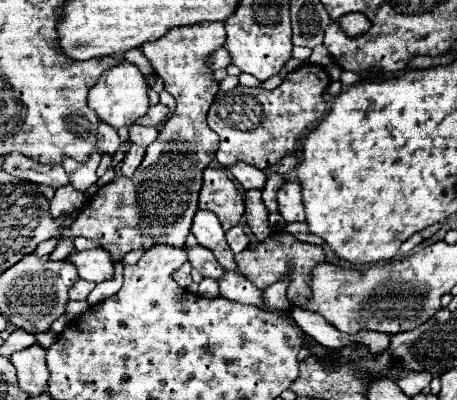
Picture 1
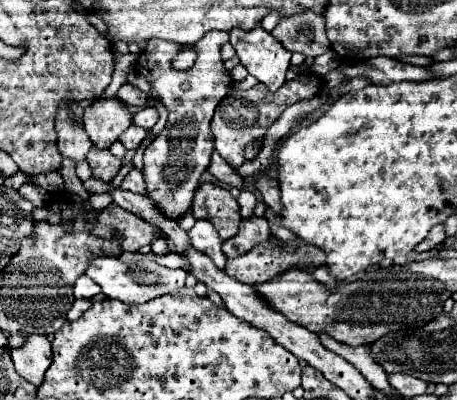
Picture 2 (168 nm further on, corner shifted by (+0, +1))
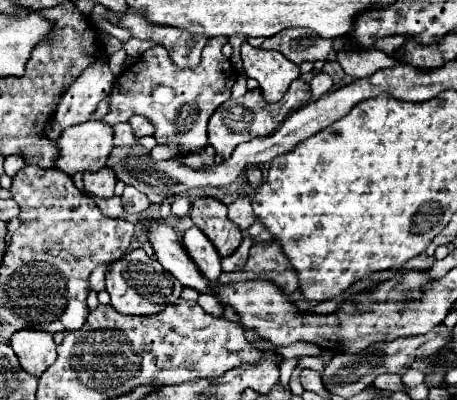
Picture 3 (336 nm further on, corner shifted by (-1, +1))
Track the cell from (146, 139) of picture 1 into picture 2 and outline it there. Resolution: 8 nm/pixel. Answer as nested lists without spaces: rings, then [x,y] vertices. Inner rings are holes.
[[[131,124],[131,126],[119,136],[119,140],[123,142],[123,146],[125,146],[127,150],[135,150],[145,136],[147,136],[147,130],[143,130],[143,128]]]

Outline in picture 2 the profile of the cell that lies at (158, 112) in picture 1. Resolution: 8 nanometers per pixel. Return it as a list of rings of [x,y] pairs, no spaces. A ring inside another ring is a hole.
[[[147,106],[147,108],[139,110],[139,112],[133,116],[133,124],[135,124],[135,126],[141,126],[141,128],[145,128],[145,130],[151,130],[151,128],[155,126],[157,118],[159,118],[157,110],[155,110],[153,106]]]

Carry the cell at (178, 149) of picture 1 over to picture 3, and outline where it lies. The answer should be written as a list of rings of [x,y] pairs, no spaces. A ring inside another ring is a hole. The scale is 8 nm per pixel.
[[[210,38],[202,50],[202,60],[196,68],[178,68],[164,46],[154,46],[140,54],[136,64],[124,70],[110,92],[110,110],[102,122],[114,125],[128,122],[133,115],[144,116],[154,124],[156,142],[178,142],[182,160],[188,150],[200,150],[208,144],[206,124],[214,110],[230,98],[230,90],[238,78],[230,60],[222,54],[226,38]]]

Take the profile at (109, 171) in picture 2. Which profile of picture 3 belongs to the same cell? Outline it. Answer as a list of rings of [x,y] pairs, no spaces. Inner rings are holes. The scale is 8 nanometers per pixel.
[[[102,168],[96,174],[84,174],[84,188],[92,196],[106,200],[106,198],[114,196],[114,186],[116,186],[116,178],[114,178],[112,170],[108,170],[108,168]]]

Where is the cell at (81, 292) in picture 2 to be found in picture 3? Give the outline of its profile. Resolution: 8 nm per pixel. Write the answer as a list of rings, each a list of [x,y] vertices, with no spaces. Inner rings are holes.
[[[100,264],[96,266],[96,270],[92,270],[90,274],[90,290],[104,290],[104,280],[106,280],[106,272],[108,272],[108,264]]]

